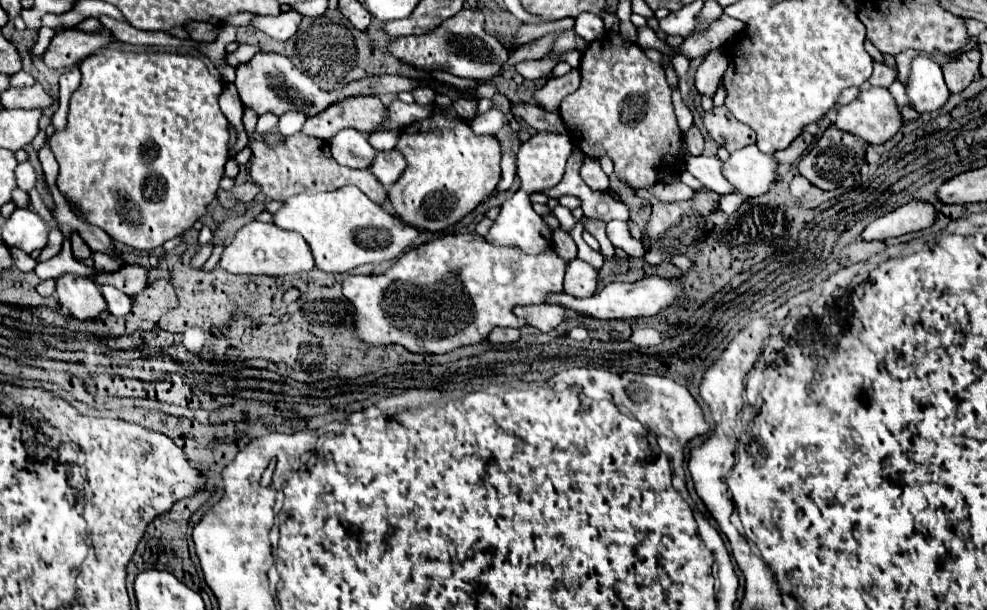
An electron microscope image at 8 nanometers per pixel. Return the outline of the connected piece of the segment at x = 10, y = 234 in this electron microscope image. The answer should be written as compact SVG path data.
M15 208L13 214L3 222L1 238L7 246L19 248L27 254L43 250L47 244L49 228L39 218L37 212L29 208Z

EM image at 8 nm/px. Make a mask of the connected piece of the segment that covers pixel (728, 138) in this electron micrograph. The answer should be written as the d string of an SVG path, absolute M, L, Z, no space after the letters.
M725 106L709 110L703 122L705 122L705 128L709 130L709 134L713 136L713 140L719 146L727 148L729 152L755 144L755 132L747 124L739 122Z

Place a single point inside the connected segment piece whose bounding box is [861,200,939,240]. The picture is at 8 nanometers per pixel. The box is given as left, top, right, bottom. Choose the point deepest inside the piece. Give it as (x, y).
(915, 216)

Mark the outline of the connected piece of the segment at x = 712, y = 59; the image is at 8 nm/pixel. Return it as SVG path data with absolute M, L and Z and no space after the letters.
M711 50L695 74L695 88L701 96L713 96L727 70L727 56L721 50Z

